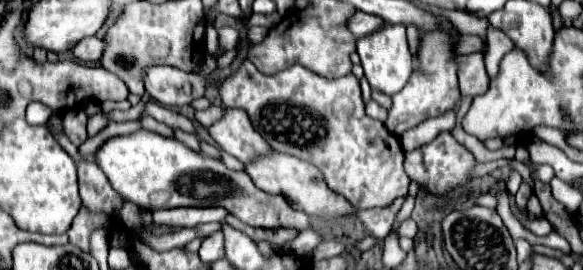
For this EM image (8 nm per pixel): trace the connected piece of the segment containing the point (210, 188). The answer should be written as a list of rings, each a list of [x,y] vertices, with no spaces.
[[[144,128],[126,136],[108,138],[96,152],[96,164],[108,176],[112,188],[124,200],[130,200],[136,206],[150,212],[158,208],[178,208],[178,206],[224,206],[230,214],[256,228],[296,228],[296,230],[310,228],[310,218],[306,214],[292,210],[282,196],[270,196],[268,192],[262,192],[260,188],[256,188],[252,178],[246,172],[228,170],[220,160],[214,160],[204,154],[196,154],[176,138],[164,138]]]

